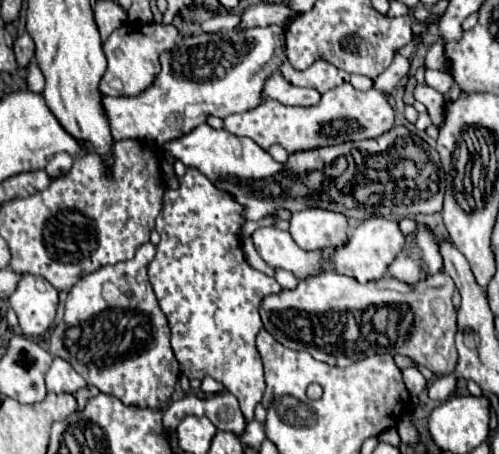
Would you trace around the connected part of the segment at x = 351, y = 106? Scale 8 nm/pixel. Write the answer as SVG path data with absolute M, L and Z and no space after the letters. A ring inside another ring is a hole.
M345 83L323 93L321 101L315 107L289 107L273 99L263 99L259 107L239 115L229 115L223 119L223 123L229 133L249 137L265 151L269 151L271 145L281 145L287 153L297 153L345 141L375 139L393 127L395 113L383 93L375 89L359 91L353 85Z

